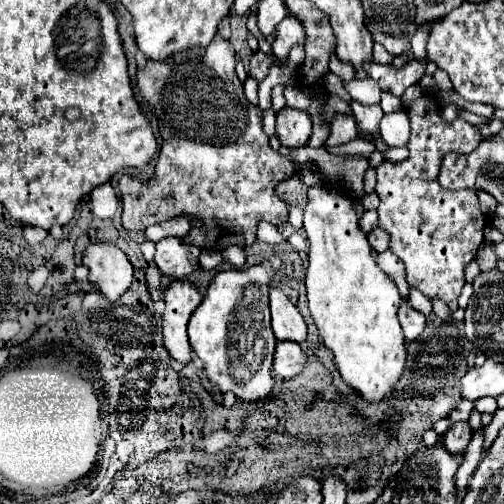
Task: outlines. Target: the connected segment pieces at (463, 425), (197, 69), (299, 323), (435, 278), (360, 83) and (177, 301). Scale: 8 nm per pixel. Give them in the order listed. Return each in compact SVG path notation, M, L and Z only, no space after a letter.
M465 420L455 422L455 424L447 430L447 434L445 434L445 448L447 448L449 452L453 452L453 454L463 452L463 450L467 448L469 440L471 440L471 434L473 434L473 432L471 432L469 422L465 422Z
M217 34L209 46L189 48L187 52L169 56L161 62L149 60L137 72L137 88L159 120L159 134L163 142L149 180L119 180L125 230L145 230L151 224L165 222L187 212L201 220L201 224L195 224L193 232L183 240L203 250L221 252L229 244L251 246L257 240L255 230L259 220L267 220L271 224L287 222L289 208L277 198L275 186L293 174L293 164L279 152L271 150L269 138L261 128L263 112L259 106L247 102L243 84L235 74L235 64L237 56L233 46Z
M271 288L271 326L277 340L303 342L307 338L307 324L295 304L279 290Z
M431 94L413 100L407 114L411 120L409 158L403 162L383 160L377 166L375 192L381 198L377 208L379 228L389 234L389 248L405 264L409 286L423 292L431 302L441 300L447 304L457 300L465 286L463 272L483 242L487 218L479 210L475 190L445 190L439 186L437 174L447 152L471 152L483 138L475 126L461 118L445 124L439 104Z
M371 78L345 82L345 90L351 94L351 98L355 98L357 102L361 102L365 106L381 102L381 88Z
M171 282L165 290L163 310L163 344L169 356L181 364L189 364L193 350L187 336L187 322L201 304L201 294L191 282Z

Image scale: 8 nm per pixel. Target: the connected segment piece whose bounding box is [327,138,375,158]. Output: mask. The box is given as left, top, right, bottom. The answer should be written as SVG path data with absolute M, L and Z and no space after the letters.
M355 138L347 144L341 144L341 146L335 146L335 148L327 148L329 152L335 152L335 154L359 154L363 158L369 158L373 152L375 152L375 146L373 142L367 142L363 138Z

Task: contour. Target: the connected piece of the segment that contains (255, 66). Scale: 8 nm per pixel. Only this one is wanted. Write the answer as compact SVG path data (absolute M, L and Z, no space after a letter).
M261 50L255 52L251 56L251 62L249 62L249 76L255 78L257 82L263 82L267 72L269 72L271 62L275 62L275 56L265 56Z

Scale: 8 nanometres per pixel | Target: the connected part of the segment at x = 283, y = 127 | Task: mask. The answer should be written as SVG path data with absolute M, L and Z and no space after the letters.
M283 108L283 112L277 114L277 138L283 146L299 148L305 146L311 138L311 118L303 110L295 108Z

